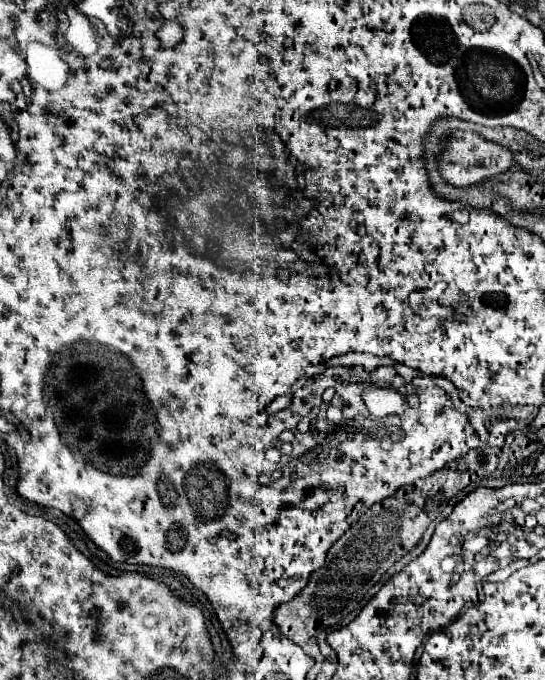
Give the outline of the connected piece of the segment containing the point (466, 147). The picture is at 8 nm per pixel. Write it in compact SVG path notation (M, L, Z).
M455 131L451 135L451 139L445 143L443 153L439 157L439 167L441 167L443 179L453 185L481 183L493 175L505 173L511 165L513 165L513 153L509 149L499 147L495 143L489 143L471 131Z

